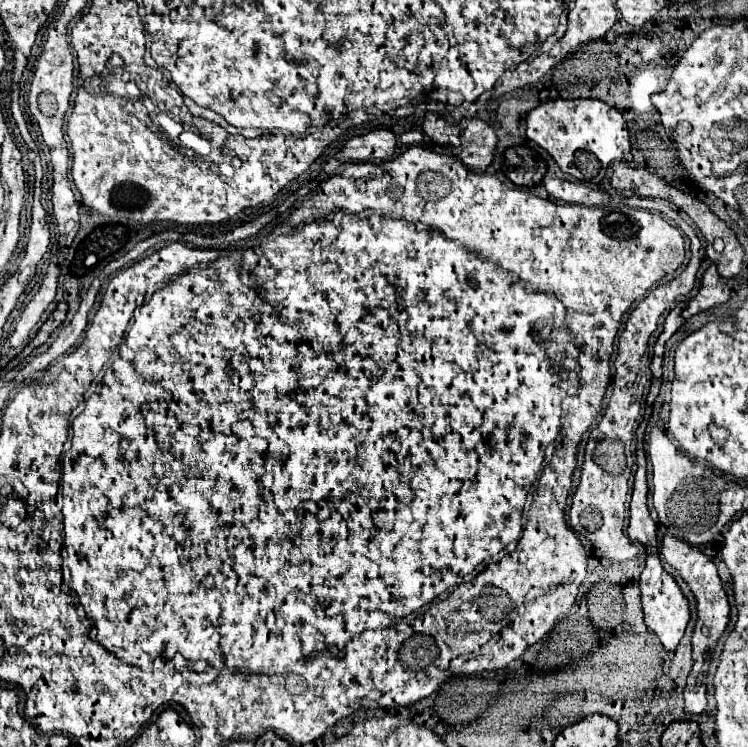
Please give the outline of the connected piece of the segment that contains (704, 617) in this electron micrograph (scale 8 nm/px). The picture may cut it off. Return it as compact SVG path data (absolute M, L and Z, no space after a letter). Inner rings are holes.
M664 537L662 541L662 549L660 553L664 555L664 559L676 567L680 571L680 575L684 577L684 581L688 583L688 587L692 589L692 593L696 595L698 601L698 621L696 621L696 629L694 629L694 637L692 637L692 647L694 647L694 667L688 675L688 685L684 689L684 699L686 699L686 713L692 715L700 715L706 707L706 673L708 673L708 665L710 665L710 653L714 651L718 639L722 637L728 621L730 621L730 605L722 587L722 581L718 577L716 565L698 549L694 549L692 545L686 545L684 541L678 541L678 537Z

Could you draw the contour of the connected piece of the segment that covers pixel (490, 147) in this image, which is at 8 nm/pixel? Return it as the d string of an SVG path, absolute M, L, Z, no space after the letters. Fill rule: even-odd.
M462 119L460 141L462 141L462 163L472 169L486 169L496 151L498 137L490 125L480 119Z

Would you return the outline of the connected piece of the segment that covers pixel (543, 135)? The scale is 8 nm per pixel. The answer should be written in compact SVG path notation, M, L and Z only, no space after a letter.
M556 99L536 107L528 115L526 137L546 149L564 173L580 181L584 181L584 175L574 165L578 151L592 153L600 161L602 169L606 169L614 161L632 161L630 135L624 117L618 109L598 99Z

